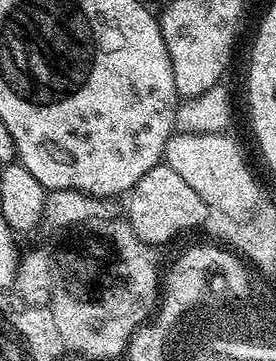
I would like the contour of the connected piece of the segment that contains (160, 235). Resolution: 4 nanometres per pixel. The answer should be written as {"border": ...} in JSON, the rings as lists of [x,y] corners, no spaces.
{"border":[[[164,162],[147,170],[147,174],[139,178],[137,185],[128,193],[128,200],[127,221],[142,243],[152,246],[165,244],[168,240],[175,239],[180,232],[189,232],[210,219],[209,205]]]}

